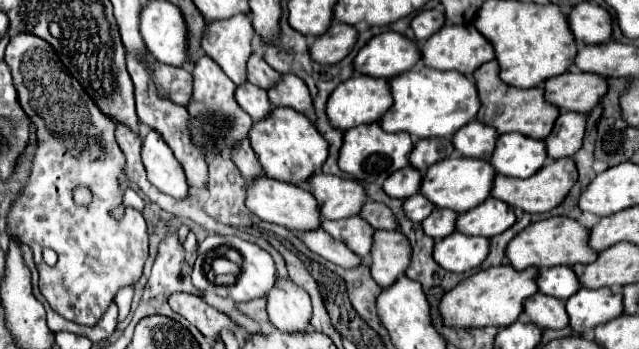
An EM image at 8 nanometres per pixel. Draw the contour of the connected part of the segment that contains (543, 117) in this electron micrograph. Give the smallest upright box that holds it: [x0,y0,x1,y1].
[473,60,561,138]

